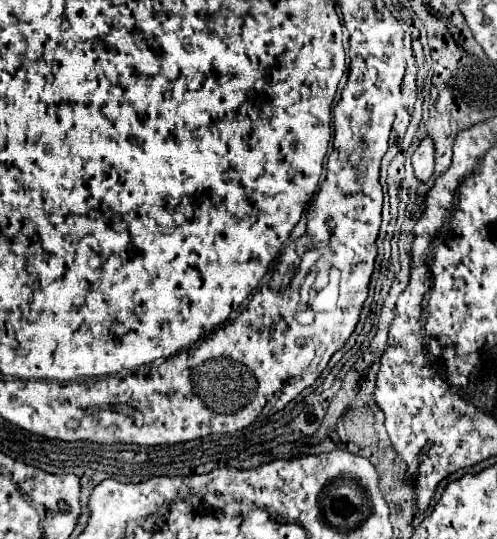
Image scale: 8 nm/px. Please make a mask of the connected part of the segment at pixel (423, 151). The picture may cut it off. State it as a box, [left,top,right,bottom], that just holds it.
[412,137,434,181]

